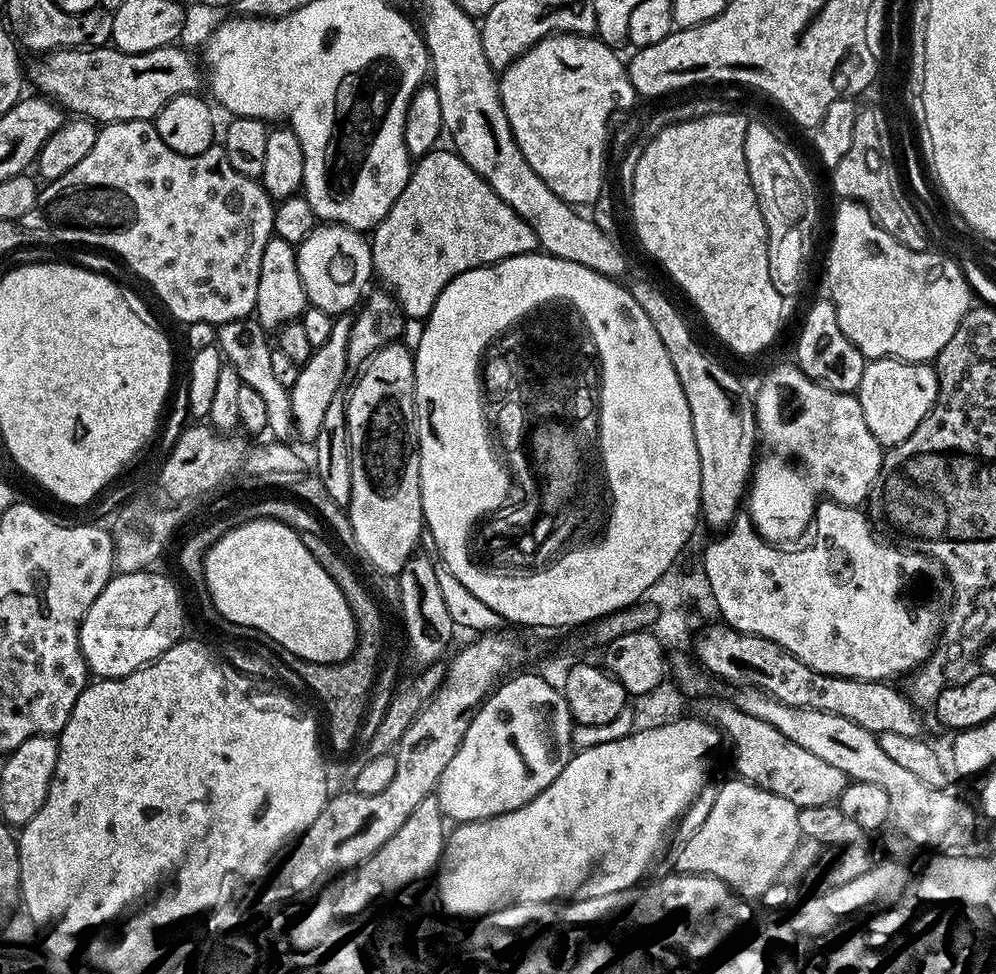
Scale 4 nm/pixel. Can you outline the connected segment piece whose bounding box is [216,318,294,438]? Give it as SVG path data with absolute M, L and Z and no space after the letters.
M245 318L226 322L216 329L216 344L223 359L234 370L238 370L240 383L250 386L250 390L258 393L266 401L267 431L276 438L288 438L293 435L292 420L292 393L286 386L278 383L278 377L274 375L270 354L274 351L273 345L268 345L269 333L255 318Z

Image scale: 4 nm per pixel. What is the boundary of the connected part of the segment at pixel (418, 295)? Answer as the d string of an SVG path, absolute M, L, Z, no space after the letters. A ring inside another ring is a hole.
M433 150L427 152L424 156L419 157L415 161L414 167L411 169L406 186L402 190L402 194L398 194L398 198L394 202L394 206L390 206L390 210L386 214L386 218L376 225L370 236L372 246L372 266L377 277L381 276L385 280L387 287L400 304L400 311L404 313L409 320L424 320L432 311L438 302L438 298L442 294L442 290L446 290L448 283L454 278L458 278L460 274L466 271L474 270L478 267L486 267L488 264L496 264L500 260L514 258L518 255L526 255L529 252L535 252L538 248L537 238L534 230L528 225L528 222L520 217L511 206L507 205L495 193L495 190L487 184L487 182L470 168L458 156L455 151L440 152L441 150Z

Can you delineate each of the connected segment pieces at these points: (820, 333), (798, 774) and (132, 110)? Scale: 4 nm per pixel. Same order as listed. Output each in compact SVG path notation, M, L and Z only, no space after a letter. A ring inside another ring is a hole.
M823 299L814 301L804 316L800 337L796 340L794 363L814 382L830 390L855 393L862 382L866 357L854 346L854 342L846 338L846 334L842 334L842 326L838 326L838 314L831 299Z
M724 699L725 701L711 700L707 701L707 703L709 702L707 719L720 729L726 737L727 743L728 740L732 743L732 752L736 755L736 768L740 771L737 773L743 779L751 780L752 783L758 784L761 788L770 790L782 798L790 798L790 802L794 802L801 810L839 801L842 793L847 790L850 778L845 772L838 770L838 766L830 766L830 762L822 762L822 758L818 758L818 754L810 754L810 750L802 750L802 746L790 742L790 738L786 738L786 734L774 730L774 726L770 726L770 722L762 722L762 718L754 718L750 714L738 710L735 704L727 699Z
M114 46L102 48L58 48L54 52L43 53L32 65L27 65L26 76L37 93L60 105L61 109L87 118L101 125L130 122L131 120L155 121L162 106L170 102L170 98L196 94L202 88L202 72L196 64L180 49L180 46L169 46L150 50L146 54L126 54Z

